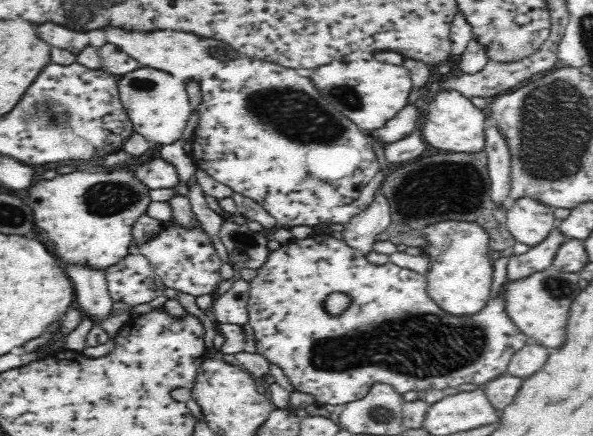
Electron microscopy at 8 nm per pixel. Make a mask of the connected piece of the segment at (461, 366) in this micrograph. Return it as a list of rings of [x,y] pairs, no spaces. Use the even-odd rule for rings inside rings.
[[[555,228],[543,242],[530,247],[529,252],[511,255],[507,279],[499,294],[473,314],[453,315],[430,297],[425,285],[426,276],[419,272],[400,268],[391,262],[383,265],[369,263],[365,253],[351,248],[343,238],[295,238],[271,252],[265,267],[249,282],[248,322],[255,334],[256,352],[281,368],[295,392],[310,394],[313,402],[322,407],[361,400],[375,384],[386,384],[401,396],[421,390],[453,391],[461,384],[483,386],[507,374],[513,354],[530,343],[528,336],[507,314],[507,284],[551,268],[559,247],[567,240]],[[335,292],[348,296],[349,302],[340,313],[333,315],[325,309],[325,300]]]

